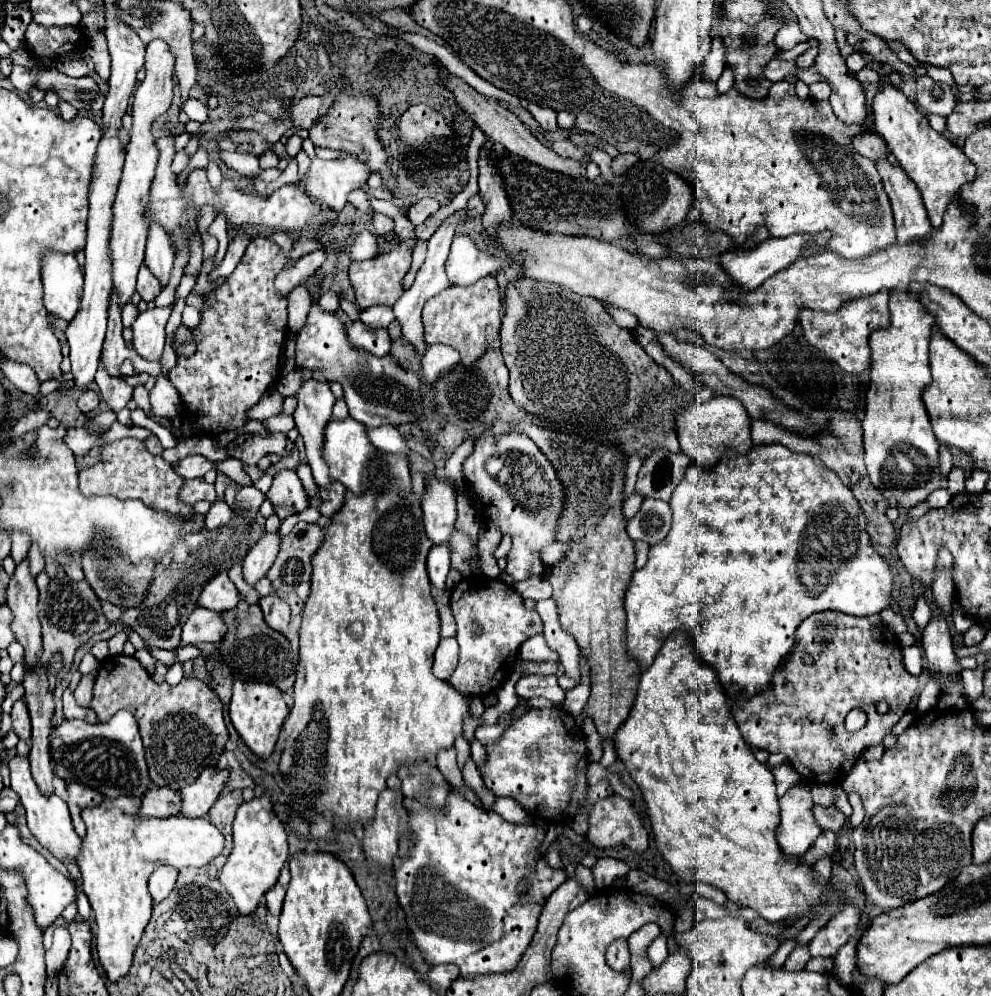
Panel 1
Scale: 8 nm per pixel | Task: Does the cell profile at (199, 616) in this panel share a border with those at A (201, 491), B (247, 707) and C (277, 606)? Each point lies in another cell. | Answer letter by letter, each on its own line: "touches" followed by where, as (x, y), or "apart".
A: apart
B: apart
C: apart

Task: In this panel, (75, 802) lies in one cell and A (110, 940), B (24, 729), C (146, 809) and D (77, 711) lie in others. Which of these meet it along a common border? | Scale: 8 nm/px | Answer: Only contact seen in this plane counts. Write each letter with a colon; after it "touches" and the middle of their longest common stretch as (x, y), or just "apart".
A: touches (83, 820)
B: apart
C: apart
D: apart

